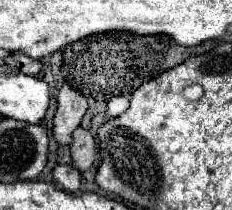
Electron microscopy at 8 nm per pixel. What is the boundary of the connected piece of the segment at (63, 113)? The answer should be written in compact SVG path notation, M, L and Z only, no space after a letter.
M62 85L58 91L58 109L54 115L54 127L52 135L58 141L58 145L70 145L72 133L80 125L84 113L86 113L86 99L78 91L72 91L72 87Z

